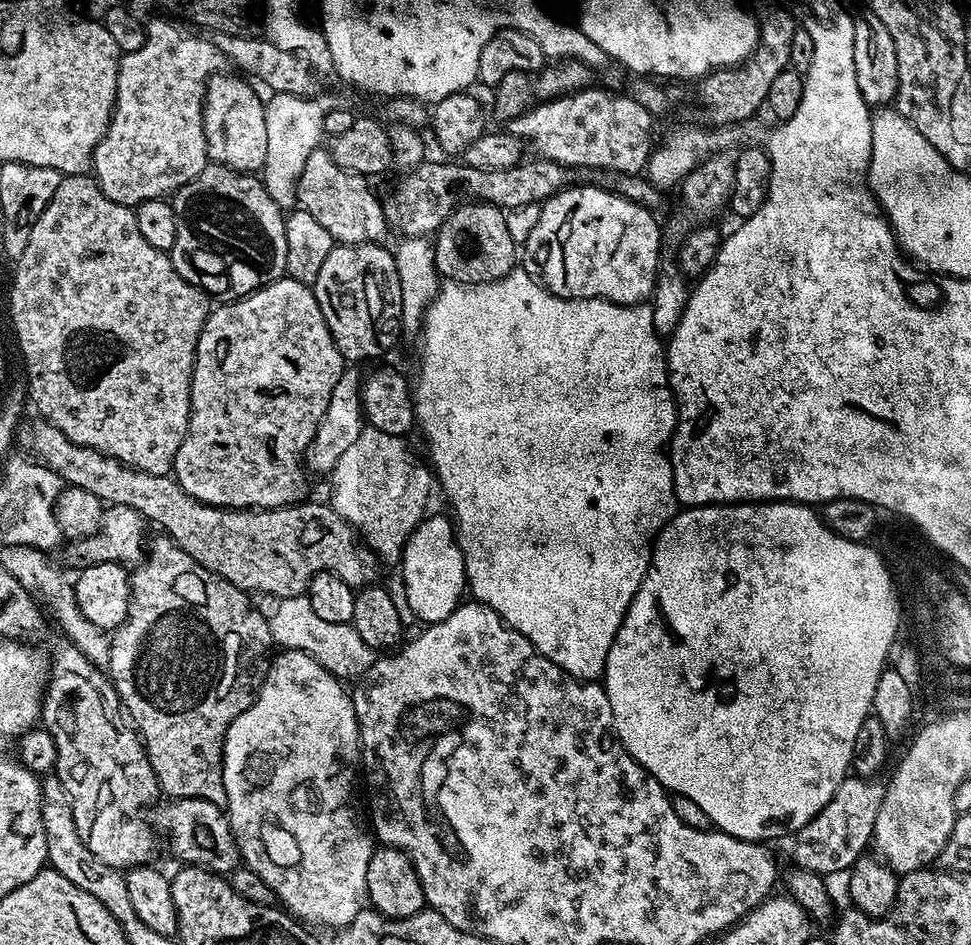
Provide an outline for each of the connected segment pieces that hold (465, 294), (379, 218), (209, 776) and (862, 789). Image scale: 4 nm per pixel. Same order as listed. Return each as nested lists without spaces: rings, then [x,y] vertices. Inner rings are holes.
[[[517,266],[502,278],[485,284],[453,284],[451,282],[441,283],[440,291],[437,292],[427,312],[424,314],[422,325],[422,337],[424,336],[424,353],[420,356],[420,377],[414,380],[414,403],[416,406],[416,424],[418,432],[424,435],[428,443],[428,456],[432,459],[431,471],[434,473],[435,483],[444,491],[448,504],[452,507],[451,515],[454,517],[456,529],[456,543],[460,546],[462,557],[462,576],[468,579],[468,588],[472,591],[471,599],[478,604],[490,606],[504,619],[508,627],[518,630],[526,638],[530,638],[532,645],[536,647],[540,655],[550,658],[566,674],[570,674],[576,680],[585,682],[596,682],[603,677],[604,663],[610,654],[610,646],[618,634],[618,626],[622,626],[622,618],[638,590],[642,586],[642,578],[650,566],[652,557],[652,546],[656,536],[678,511],[678,501],[674,490],[674,474],[672,473],[672,462],[669,448],[672,435],[676,432],[676,398],[672,394],[672,387],[668,381],[668,357],[666,355],[665,341],[654,330],[654,314],[651,303],[642,304],[615,304],[609,300],[567,300],[561,296],[554,295],[550,289],[545,288],[535,276],[524,271],[523,267]]]
[[[327,147],[315,148],[302,166],[302,178],[298,178],[296,199],[299,207],[314,214],[319,224],[330,230],[336,244],[378,244],[390,232],[388,220],[384,217],[381,197],[372,193],[369,177],[348,172],[334,162]]]
[[[168,536],[151,537],[143,564],[144,568],[131,569],[132,601],[128,617],[111,633],[106,671],[132,727],[140,734],[161,793],[168,798],[202,798],[227,805],[224,739],[230,722],[256,700],[268,673],[274,652],[268,617],[252,605],[249,593],[194,562]]]
[[[855,774],[845,776],[834,790],[834,798],[822,806],[822,810],[805,828],[795,833],[796,845],[792,848],[795,867],[806,872],[847,873],[859,856],[865,855],[872,844],[874,822],[878,822],[878,810],[882,810],[885,785],[876,778],[865,778]]]

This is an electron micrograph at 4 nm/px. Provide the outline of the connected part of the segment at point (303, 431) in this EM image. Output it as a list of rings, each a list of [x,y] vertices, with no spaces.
[[[281,278],[265,288],[259,288],[233,299],[233,304],[224,304],[221,308],[213,307],[208,313],[208,320],[196,347],[196,361],[192,371],[192,413],[188,419],[186,438],[182,438],[182,446],[178,446],[178,454],[172,463],[171,475],[180,483],[182,490],[186,490],[190,498],[215,508],[287,508],[289,504],[298,504],[309,499],[309,477],[306,475],[304,451],[310,446],[318,430],[318,422],[322,422],[322,414],[326,414],[334,385],[338,383],[338,378],[342,378],[346,367],[344,355],[338,350],[326,326],[326,318],[322,318],[322,310],[318,310],[316,296],[305,281]]]

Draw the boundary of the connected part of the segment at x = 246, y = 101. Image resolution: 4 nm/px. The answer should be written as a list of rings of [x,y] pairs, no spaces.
[[[243,75],[211,76],[204,89],[204,137],[208,147],[209,161],[225,164],[238,172],[259,173],[266,162],[266,114],[265,101],[251,88],[249,81]]]

